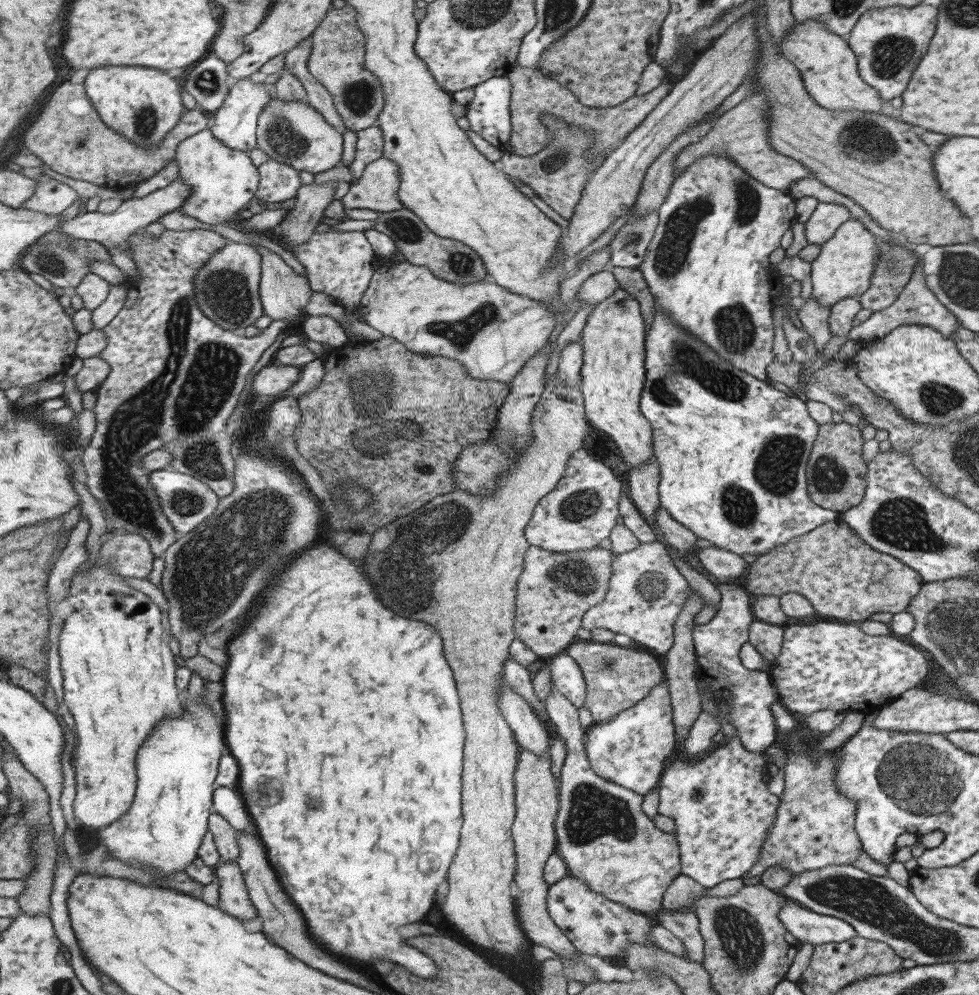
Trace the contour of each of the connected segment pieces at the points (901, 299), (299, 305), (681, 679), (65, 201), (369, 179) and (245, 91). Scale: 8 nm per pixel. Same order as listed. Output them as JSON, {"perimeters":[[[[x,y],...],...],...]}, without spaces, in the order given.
{"perimeters":[[[[919,260],[905,289],[901,291],[895,301],[883,310],[872,312],[869,317],[859,325],[855,327],[852,326],[846,336],[831,336],[825,348],[831,352],[831,350],[839,350],[845,340],[870,341],[871,339],[878,339],[889,334],[891,330],[898,326],[909,324],[929,326],[949,339],[952,337],[953,332],[960,327],[960,322],[927,290],[926,282],[923,278],[922,265],[919,263]]],[[[253,244],[256,249],[262,254],[262,284],[260,297],[264,306],[264,314],[273,318],[273,320],[284,320],[286,323],[295,324],[299,322],[306,313],[306,304],[309,304],[313,289],[311,281],[307,276],[301,276],[295,272],[277,252]]],[[[690,589],[690,594],[686,598],[685,604],[678,616],[676,616],[675,624],[673,624],[673,644],[671,648],[664,654],[665,662],[662,671],[664,672],[664,680],[668,688],[670,705],[672,706],[672,724],[674,725],[674,749],[679,749],[683,745],[687,736],[689,736],[690,726],[694,723],[697,715],[700,713],[699,695],[695,688],[696,676],[696,654],[692,642],[692,629],[694,626],[693,619],[697,612],[703,608],[700,594],[696,594]]],[[[46,174],[37,176],[34,181],[37,184],[35,194],[23,202],[22,208],[53,216],[63,214],[79,202],[79,190],[75,190],[71,182],[59,182]]],[[[382,157],[368,164],[359,181],[343,197],[344,210],[366,208],[372,212],[395,212],[405,208],[399,198],[401,186],[398,164]]],[[[262,74],[251,76],[241,80],[231,82],[230,96],[226,98],[221,109],[210,125],[212,133],[227,147],[241,150],[245,153],[250,152],[258,147],[258,120],[265,105],[273,98],[275,86],[259,82]]]]}

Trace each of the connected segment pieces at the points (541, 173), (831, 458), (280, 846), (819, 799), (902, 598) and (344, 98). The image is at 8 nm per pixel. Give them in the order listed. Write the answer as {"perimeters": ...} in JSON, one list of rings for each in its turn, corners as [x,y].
{"perimeters":[[[[551,113],[542,116],[542,124],[548,130],[552,130],[549,146],[545,146],[541,152],[529,158],[512,152],[507,153],[499,160],[499,165],[505,174],[517,178],[530,187],[561,218],[569,220],[581,200],[582,190],[589,180],[589,174],[596,168],[595,160],[583,158],[583,151],[592,144],[592,136],[587,131],[582,131],[581,127],[568,125],[563,119],[556,119]]],[[[841,421],[817,426],[805,469],[807,496],[813,504],[839,514],[861,503],[866,487],[866,462],[860,455],[863,442],[855,425]]],[[[313,543],[298,553],[295,560],[291,560],[265,588],[257,608],[253,608],[247,616],[247,628],[235,640],[225,644],[229,660],[221,680],[224,683],[221,698],[226,708],[228,751],[233,753],[240,766],[241,795],[245,798],[259,837],[267,848],[273,870],[277,870],[281,884],[301,906],[301,912],[305,914],[311,930],[315,930],[315,938],[319,938],[327,950],[333,954],[349,954],[345,958],[357,960],[389,956],[385,960],[405,967],[419,978],[437,979],[439,972],[435,961],[422,950],[407,946],[397,928],[419,922],[431,910],[439,884],[449,882],[447,874],[462,837],[462,778],[467,731],[455,671],[446,657],[443,636],[432,624],[417,620],[413,622],[389,612],[389,608],[379,602],[379,594],[363,566],[347,558],[338,546]]],[[[807,749],[788,751],[784,766],[779,769],[782,774],[781,782],[784,791],[779,795],[779,804],[776,810],[775,820],[768,828],[767,838],[760,848],[759,858],[746,872],[741,880],[744,885],[754,885],[760,882],[762,872],[771,865],[781,865],[790,872],[790,878],[806,870],[815,870],[831,865],[849,865],[860,853],[862,844],[858,840],[854,829],[855,805],[844,794],[841,794],[834,785],[837,759],[834,752],[829,752],[810,758]]],[[[839,518],[757,556],[740,582],[748,594],[780,597],[794,592],[804,596],[820,616],[855,622],[879,612],[905,611],[922,583],[919,574],[867,546]]],[[[349,4],[339,9],[332,8],[323,23],[313,35],[313,52],[308,61],[311,75],[333,95],[338,113],[343,117],[347,128],[356,133],[378,124],[378,118],[385,106],[385,85],[366,69],[367,37],[359,27],[359,13],[354,6]]]]}

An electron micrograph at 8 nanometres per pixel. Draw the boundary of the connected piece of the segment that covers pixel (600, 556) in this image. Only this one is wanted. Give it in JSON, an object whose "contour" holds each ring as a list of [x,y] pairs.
{"contour":[[[608,545],[589,550],[556,553],[530,546],[526,555],[526,566],[518,580],[515,609],[516,638],[531,648],[534,657],[555,656],[566,650],[575,638],[575,630],[582,626],[581,616],[592,606],[599,604],[608,591],[611,576],[611,553]]]}

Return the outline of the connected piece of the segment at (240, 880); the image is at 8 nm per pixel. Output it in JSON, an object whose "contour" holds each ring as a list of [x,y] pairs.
{"contour":[[[238,861],[221,862],[216,867],[219,882],[219,907],[238,919],[253,920],[257,907],[250,897],[246,878]]]}

